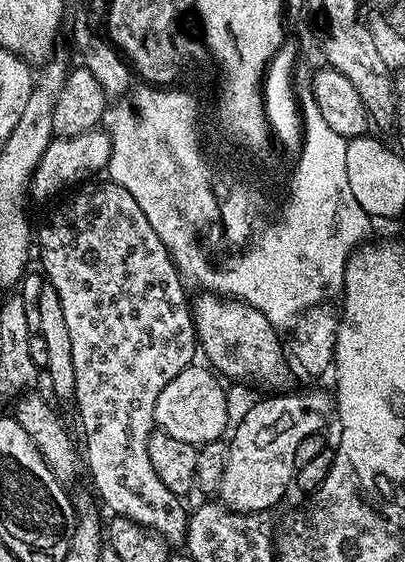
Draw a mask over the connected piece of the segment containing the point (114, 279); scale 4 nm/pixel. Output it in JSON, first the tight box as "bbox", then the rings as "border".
{"bbox":[38,180,198,544],"border":[[[102,180],[96,182],[93,186],[81,185],[77,194],[72,194],[65,200],[61,206],[56,206],[44,218],[40,230],[38,226],[38,246],[40,242],[40,262],[44,265],[42,269],[43,277],[47,285],[58,292],[58,300],[62,300],[62,313],[66,316],[66,328],[70,331],[70,348],[74,348],[74,384],[76,385],[76,397],[74,405],[80,413],[80,426],[84,429],[84,446],[88,449],[86,452],[86,474],[92,477],[92,486],[96,489],[96,494],[109,506],[113,515],[121,518],[130,518],[142,524],[147,530],[153,530],[155,534],[166,539],[169,544],[183,543],[188,527],[189,507],[184,507],[185,499],[179,494],[170,492],[166,484],[162,484],[158,472],[154,472],[154,464],[150,464],[150,452],[148,451],[148,436],[153,433],[154,423],[154,404],[158,400],[158,392],[178,372],[182,372],[188,366],[193,365],[194,356],[197,357],[198,345],[195,324],[193,322],[190,298],[184,295],[184,282],[181,271],[172,260],[166,244],[159,238],[158,233],[150,226],[150,220],[146,220],[146,212],[142,212],[137,201],[126,191],[124,187],[109,181]]]}

